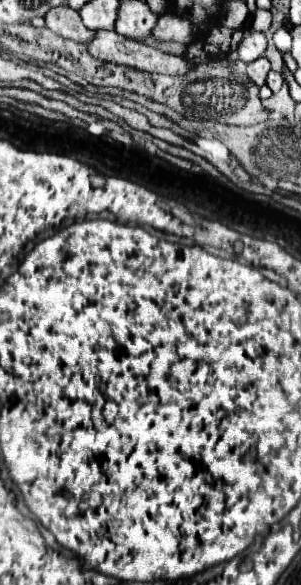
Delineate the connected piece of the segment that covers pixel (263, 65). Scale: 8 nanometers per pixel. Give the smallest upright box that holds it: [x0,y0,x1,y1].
[246,57,270,87]

